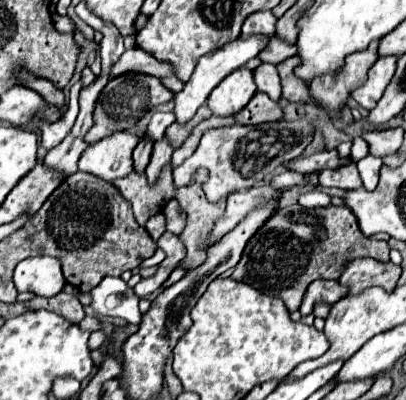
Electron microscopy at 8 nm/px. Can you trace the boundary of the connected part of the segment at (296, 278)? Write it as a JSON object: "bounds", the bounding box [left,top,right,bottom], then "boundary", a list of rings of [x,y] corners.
{"bounds":[231,203,389,311],"boundary":[[[295,203],[279,209],[257,231],[257,235],[251,237],[231,277],[235,281],[249,283],[261,293],[273,297],[279,295],[289,311],[297,311],[309,283],[315,279],[339,279],[343,265],[361,257],[373,257],[387,263],[389,245],[385,241],[363,237],[355,215],[349,213],[347,207],[327,205],[319,209],[305,209]]]}

